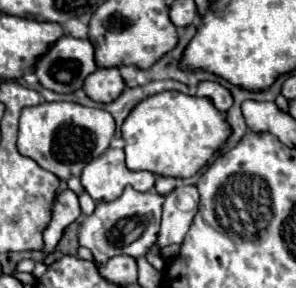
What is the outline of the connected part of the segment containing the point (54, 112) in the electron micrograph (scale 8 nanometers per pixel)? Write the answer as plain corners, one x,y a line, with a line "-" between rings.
42,102
28,106
20,114
18,150
38,162
44,170
56,174
60,180
80,176
82,168
98,158
114,138
114,120
102,108
86,108
74,102

